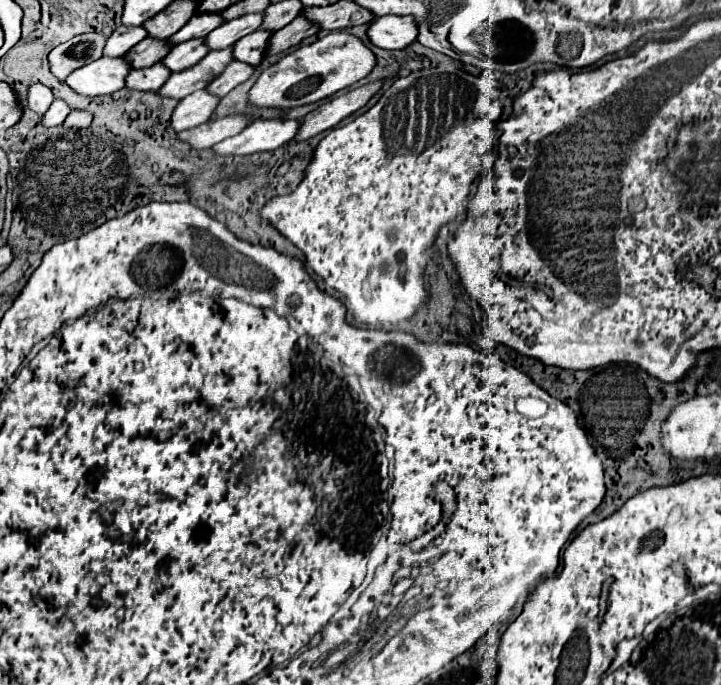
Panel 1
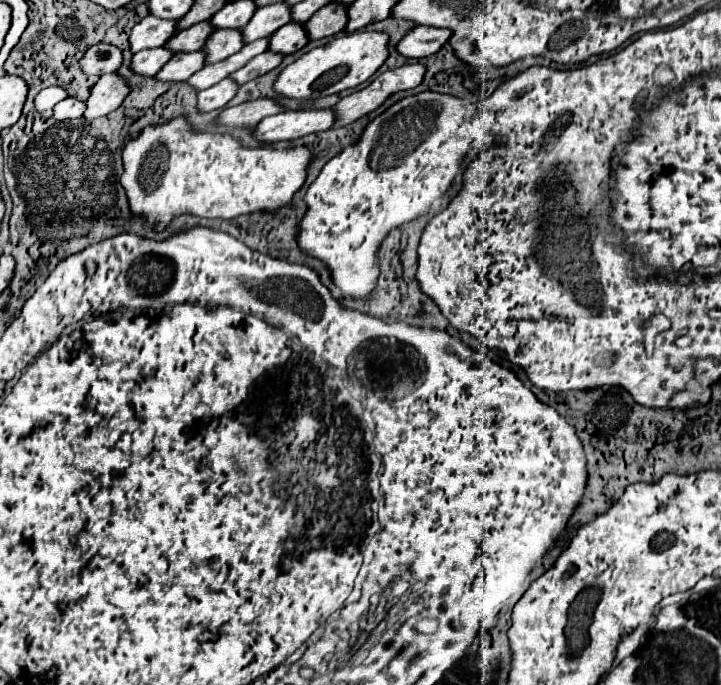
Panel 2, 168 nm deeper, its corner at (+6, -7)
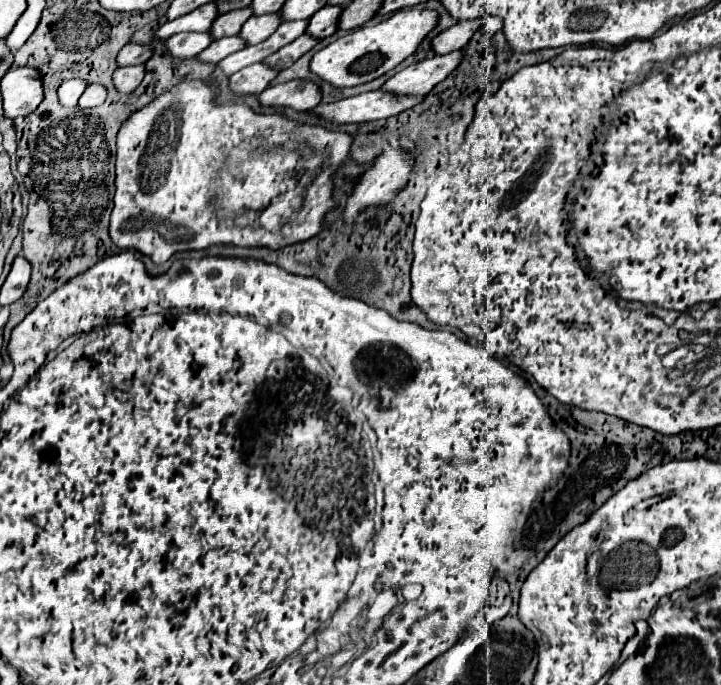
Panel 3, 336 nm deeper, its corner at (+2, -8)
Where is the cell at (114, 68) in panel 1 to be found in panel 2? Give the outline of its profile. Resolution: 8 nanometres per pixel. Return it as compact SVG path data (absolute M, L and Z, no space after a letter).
M157 47L157 49L145 49L141 53L135 53L131 63L129 63L129 69L137 75L143 75L143 77L151 77L153 73L157 73L157 69L161 69L161 65L165 65L165 61L169 61L173 53L163 49L163 47Z

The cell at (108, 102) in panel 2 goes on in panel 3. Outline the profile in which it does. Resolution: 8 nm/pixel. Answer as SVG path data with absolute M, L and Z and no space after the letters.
M145 64L125 66L125 68L121 66L121 68L117 68L117 74L115 74L113 82L115 82L115 86L117 86L119 92L129 94L129 92L133 92L141 84L143 76L145 76Z

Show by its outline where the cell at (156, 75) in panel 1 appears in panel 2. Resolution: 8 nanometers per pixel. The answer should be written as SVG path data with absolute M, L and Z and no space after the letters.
M195 51L195 53L177 53L173 55L155 75L155 81L169 81L169 83L177 83L177 81L185 81L187 77L191 77L197 69L203 67L203 53Z

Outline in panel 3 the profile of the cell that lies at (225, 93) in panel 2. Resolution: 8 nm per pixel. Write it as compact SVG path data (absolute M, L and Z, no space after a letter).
M265 62L245 66L231 76L231 90L235 94L261 94L277 74L279 70L271 68Z

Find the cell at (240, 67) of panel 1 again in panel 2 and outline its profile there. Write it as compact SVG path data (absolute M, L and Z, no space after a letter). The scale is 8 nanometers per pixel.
M265 51L265 53L257 55L257 57L253 57L247 65L243 65L241 69L237 69L235 73L231 73L227 77L233 79L237 85L243 85L243 83L247 83L247 81L251 81L251 79L255 79L255 77L271 71L273 67L277 67L281 63L281 59L283 59L283 55Z

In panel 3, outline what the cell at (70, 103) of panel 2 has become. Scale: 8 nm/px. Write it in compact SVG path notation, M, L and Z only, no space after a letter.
M91 84L87 86L85 94L79 100L79 108L95 108L99 104L103 104L107 98L107 88L103 84Z

